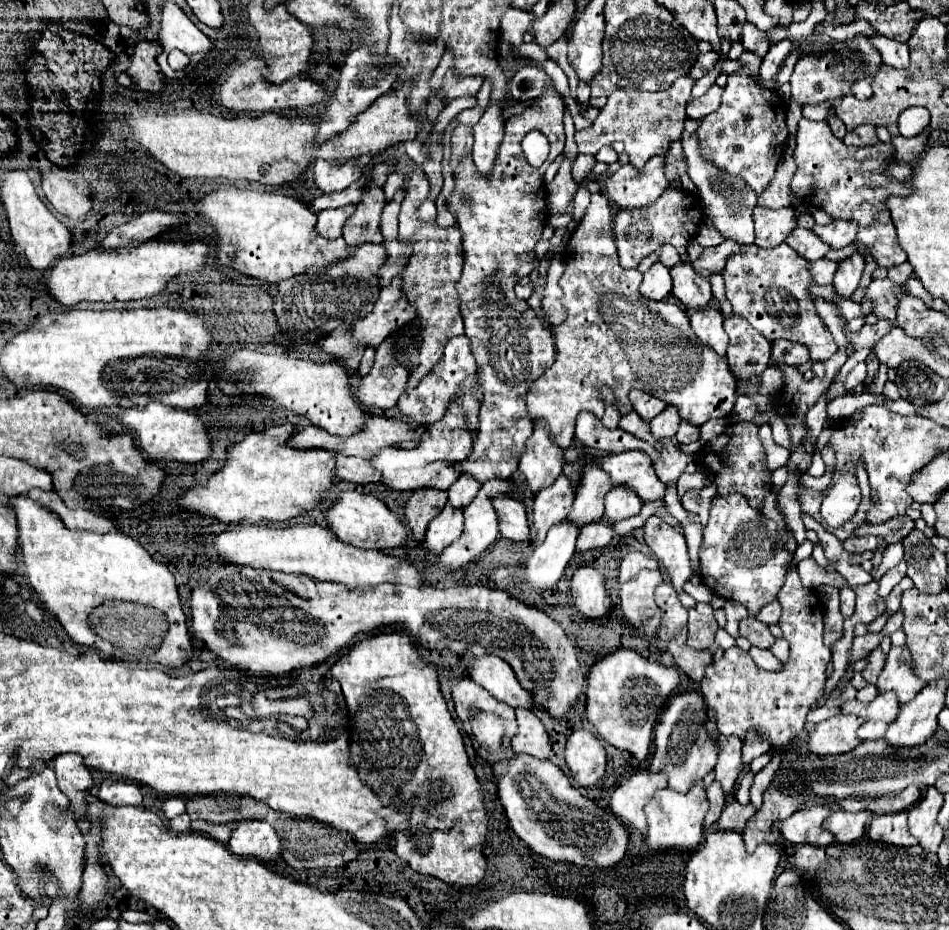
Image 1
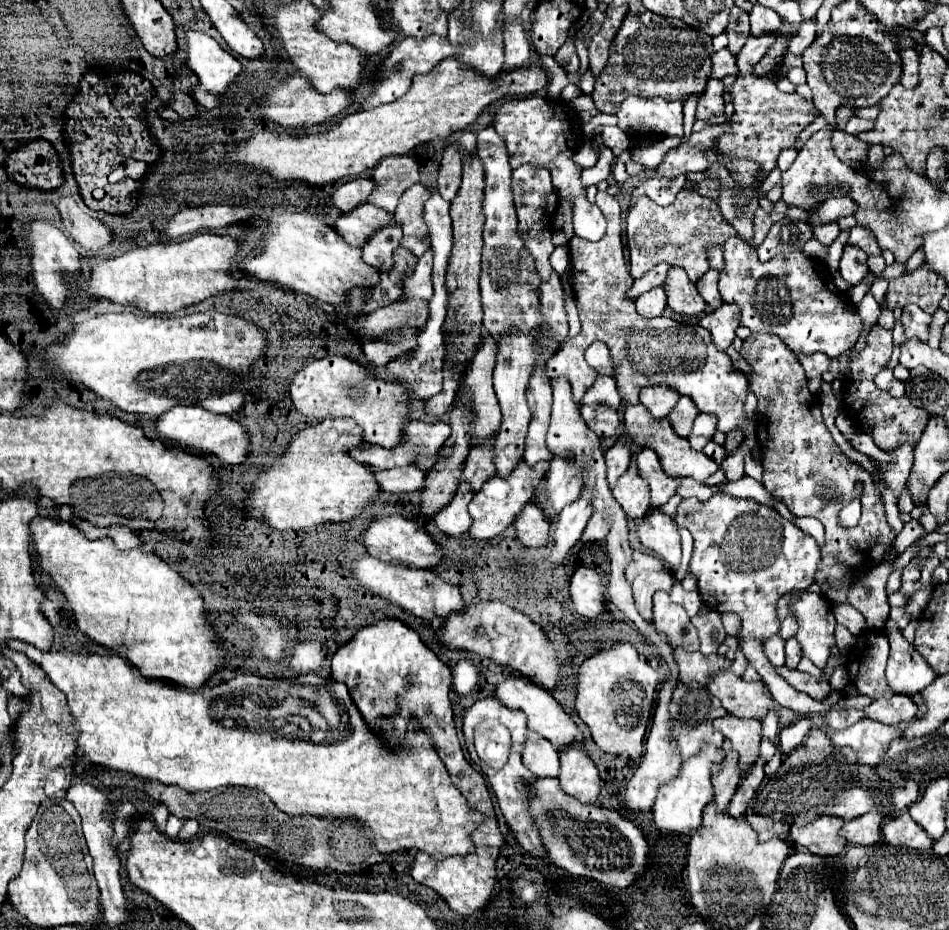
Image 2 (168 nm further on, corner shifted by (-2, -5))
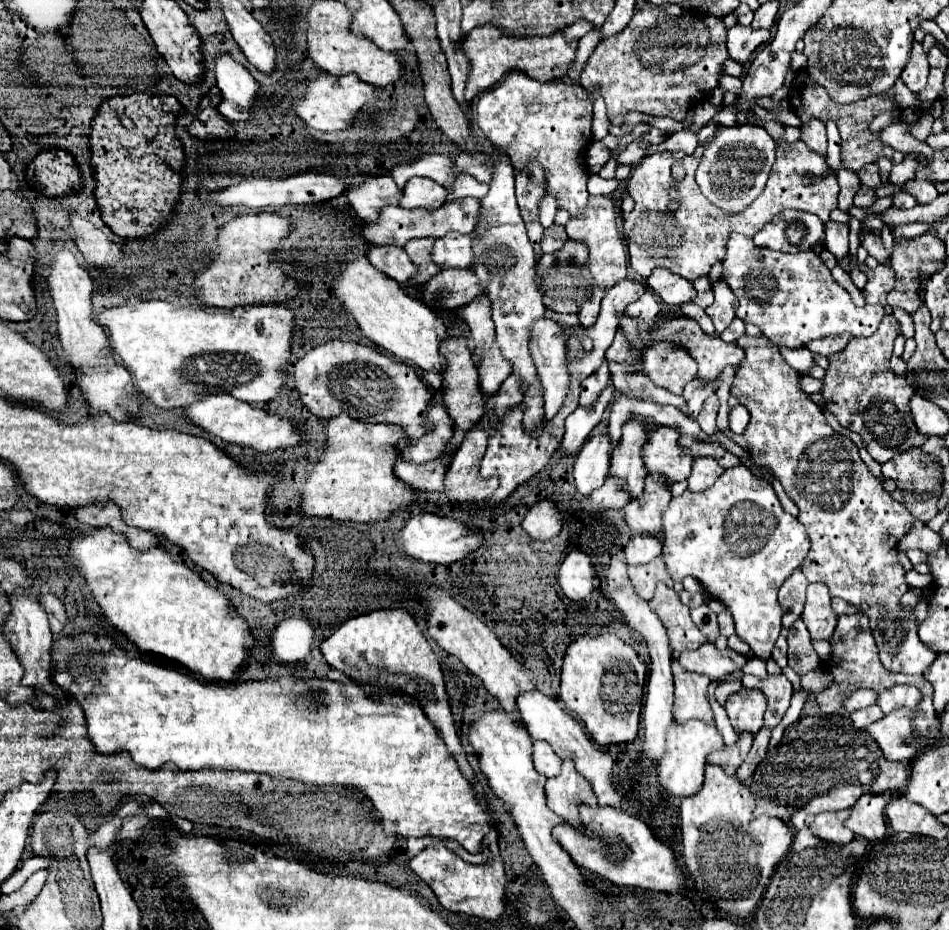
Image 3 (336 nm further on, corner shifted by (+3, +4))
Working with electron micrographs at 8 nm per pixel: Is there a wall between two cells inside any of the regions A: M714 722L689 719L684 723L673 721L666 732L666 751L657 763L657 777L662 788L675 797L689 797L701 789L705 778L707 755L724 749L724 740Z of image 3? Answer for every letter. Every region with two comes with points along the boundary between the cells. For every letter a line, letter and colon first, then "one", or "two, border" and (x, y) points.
A: one

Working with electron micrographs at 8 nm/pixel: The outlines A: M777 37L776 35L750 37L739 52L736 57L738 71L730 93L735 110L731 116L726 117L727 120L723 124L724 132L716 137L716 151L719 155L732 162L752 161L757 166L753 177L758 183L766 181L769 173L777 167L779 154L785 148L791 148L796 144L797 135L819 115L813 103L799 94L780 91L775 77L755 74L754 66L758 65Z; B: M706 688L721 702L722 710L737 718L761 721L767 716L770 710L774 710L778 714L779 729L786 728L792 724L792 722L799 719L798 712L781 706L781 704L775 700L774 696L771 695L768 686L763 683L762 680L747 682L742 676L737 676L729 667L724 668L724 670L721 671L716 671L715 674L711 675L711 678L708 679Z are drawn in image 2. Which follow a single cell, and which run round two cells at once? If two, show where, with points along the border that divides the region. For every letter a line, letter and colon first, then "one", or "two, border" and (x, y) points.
A: one
B: one

